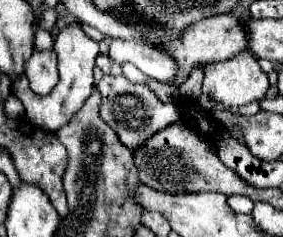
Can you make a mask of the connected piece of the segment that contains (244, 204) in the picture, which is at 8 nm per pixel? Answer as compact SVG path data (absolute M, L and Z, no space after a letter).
M231 195L229 205L235 209L235 213L251 213L253 207L255 207L255 203L249 197L243 197L243 195Z

